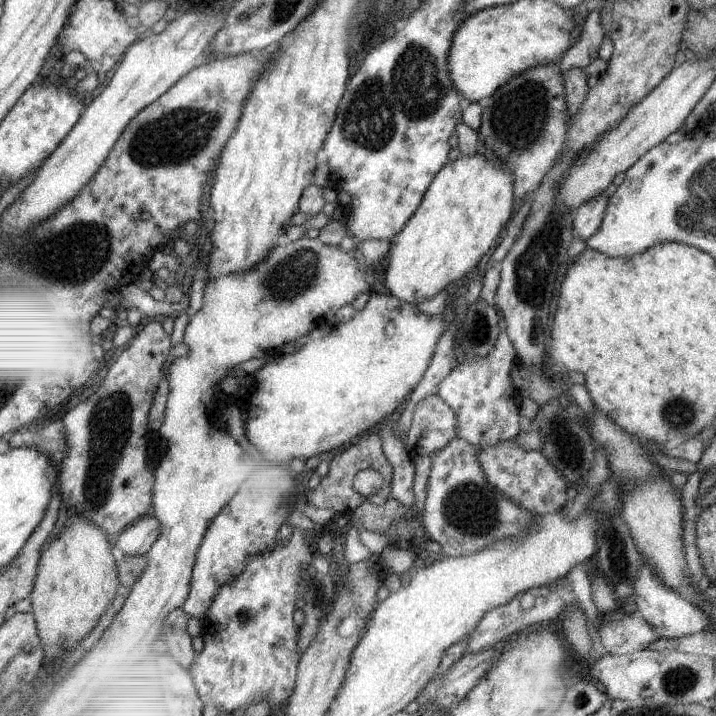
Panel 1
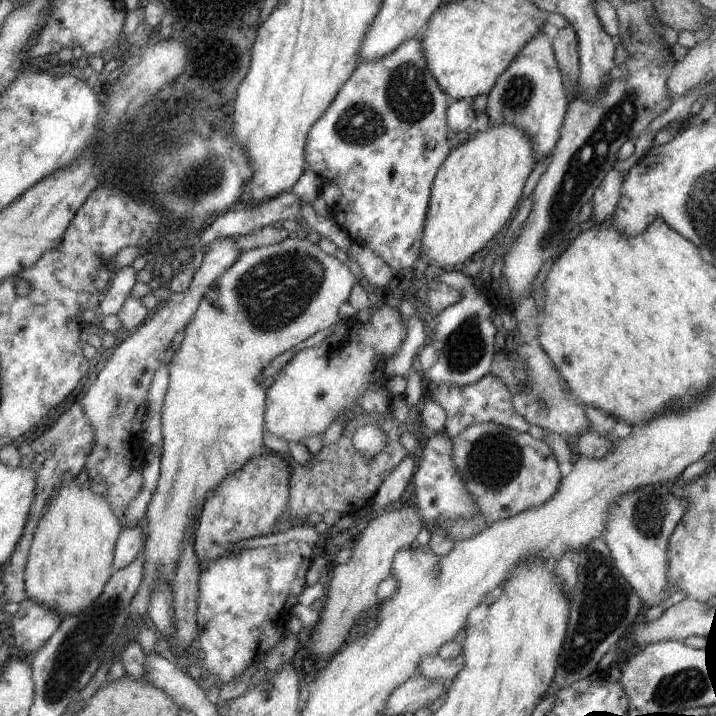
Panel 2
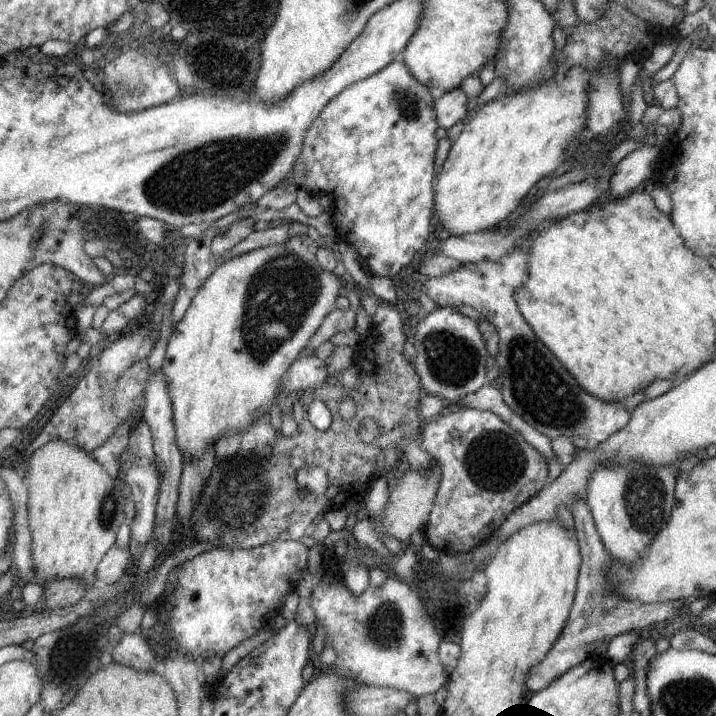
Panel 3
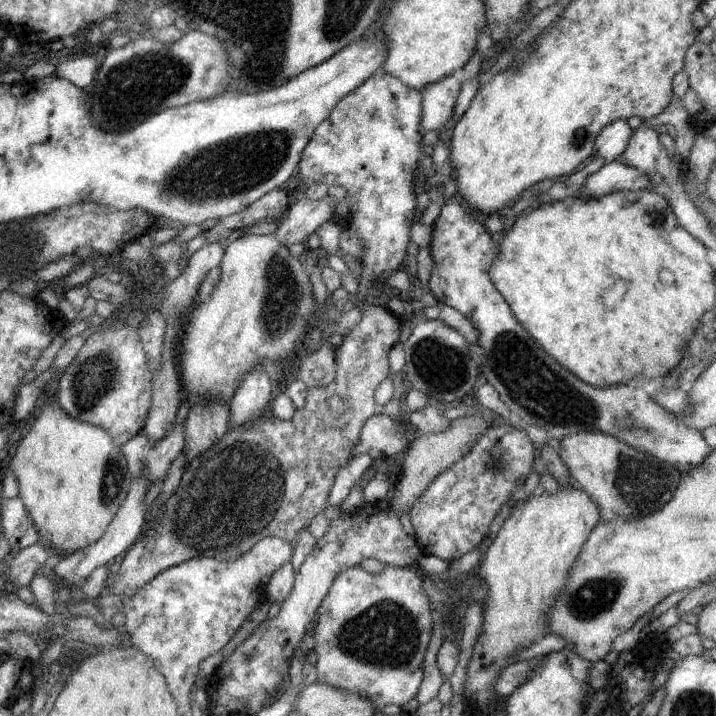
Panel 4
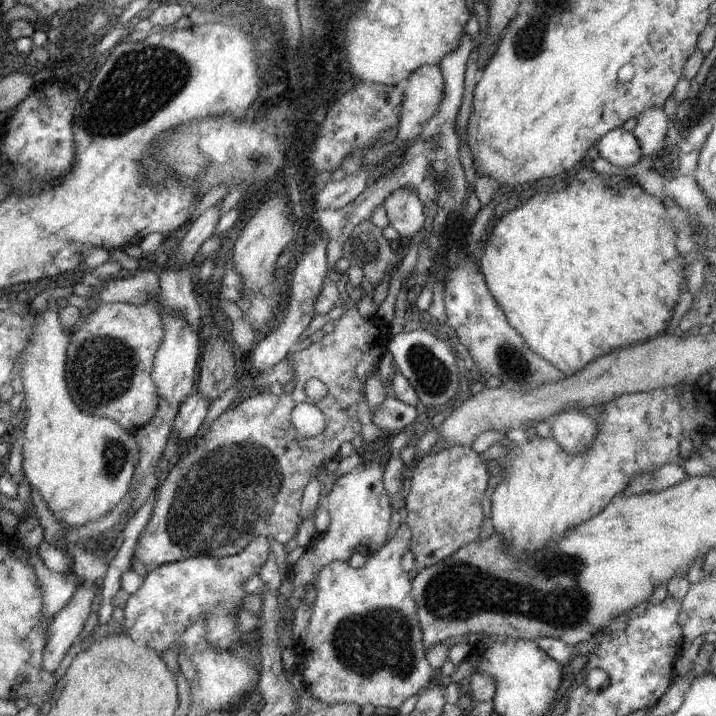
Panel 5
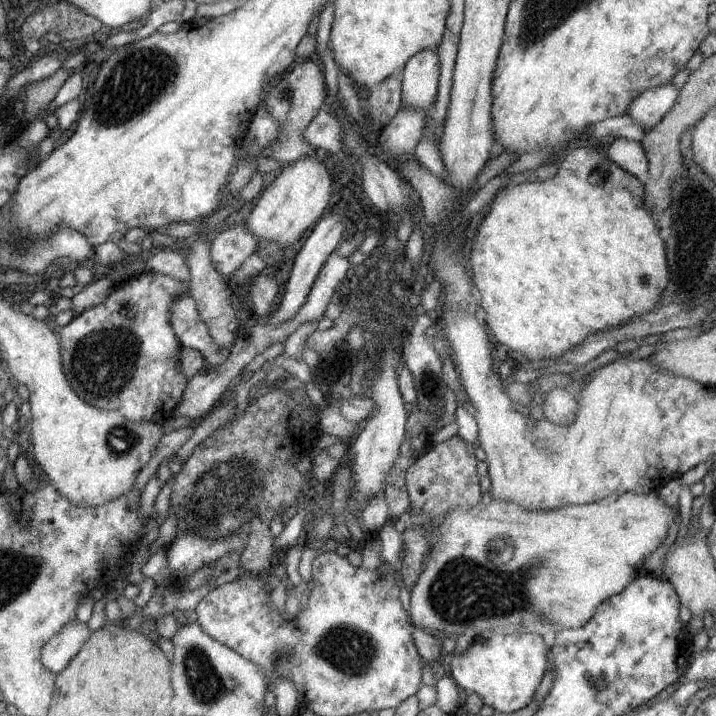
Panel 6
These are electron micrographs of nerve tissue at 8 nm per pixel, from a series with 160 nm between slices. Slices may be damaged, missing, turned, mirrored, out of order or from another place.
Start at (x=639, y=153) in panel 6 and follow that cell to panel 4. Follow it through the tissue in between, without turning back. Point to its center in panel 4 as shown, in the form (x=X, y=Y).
(x=612, y=142)

